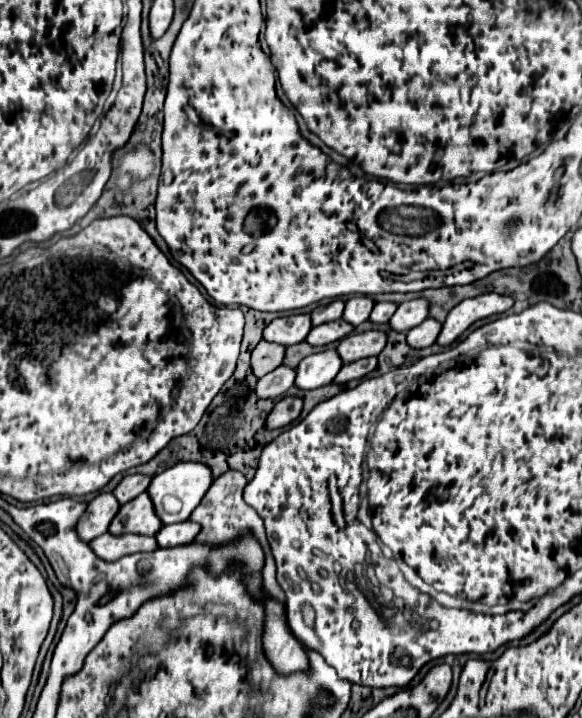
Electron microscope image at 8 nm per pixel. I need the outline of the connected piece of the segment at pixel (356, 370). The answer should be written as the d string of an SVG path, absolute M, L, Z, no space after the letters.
M371 356L371 358L367 358L367 360L357 360L357 362L345 364L345 366L339 370L339 374L335 376L333 384L347 384L347 382L351 382L351 380L359 380L359 378L363 378L365 374L373 372L375 366L377 366L377 358L375 358L375 356Z

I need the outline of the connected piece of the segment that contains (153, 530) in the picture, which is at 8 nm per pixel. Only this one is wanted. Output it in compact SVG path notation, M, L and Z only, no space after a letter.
M143 492L119 508L119 512L115 514L115 518L109 526L109 532L111 534L133 532L133 534L141 534L141 536L155 536L161 526L163 524L155 516L151 498L147 496L147 492Z

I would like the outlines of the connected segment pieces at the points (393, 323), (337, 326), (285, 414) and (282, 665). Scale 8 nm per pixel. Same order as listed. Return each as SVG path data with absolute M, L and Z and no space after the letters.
M409 300L399 304L397 312L391 316L389 326L395 332L409 332L417 324L421 324L427 318L427 300Z
M333 320L333 322L327 322L327 324L311 328L311 332L307 334L305 342L311 344L311 346L327 346L327 344L343 340L351 332L353 332L353 326L349 322L345 322L345 320Z
M283 396L275 408L271 410L271 414L265 420L265 428L273 430L273 428L283 428L287 424L291 424L293 420L297 420L297 416L301 414L301 406L303 402L299 398L293 396Z
M273 600L265 602L265 634L263 646L269 662L277 668L279 674L289 676L295 670L307 668L307 654L295 636L285 626L285 608Z

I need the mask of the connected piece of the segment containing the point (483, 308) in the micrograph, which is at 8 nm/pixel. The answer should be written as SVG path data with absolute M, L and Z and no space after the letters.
M493 292L463 300L461 304L457 304L449 312L449 316L441 328L441 334L437 338L437 344L451 346L471 324L475 324L477 320L485 320L489 316L497 316L497 314L507 312L513 306L513 302L515 300L511 296L493 294Z

